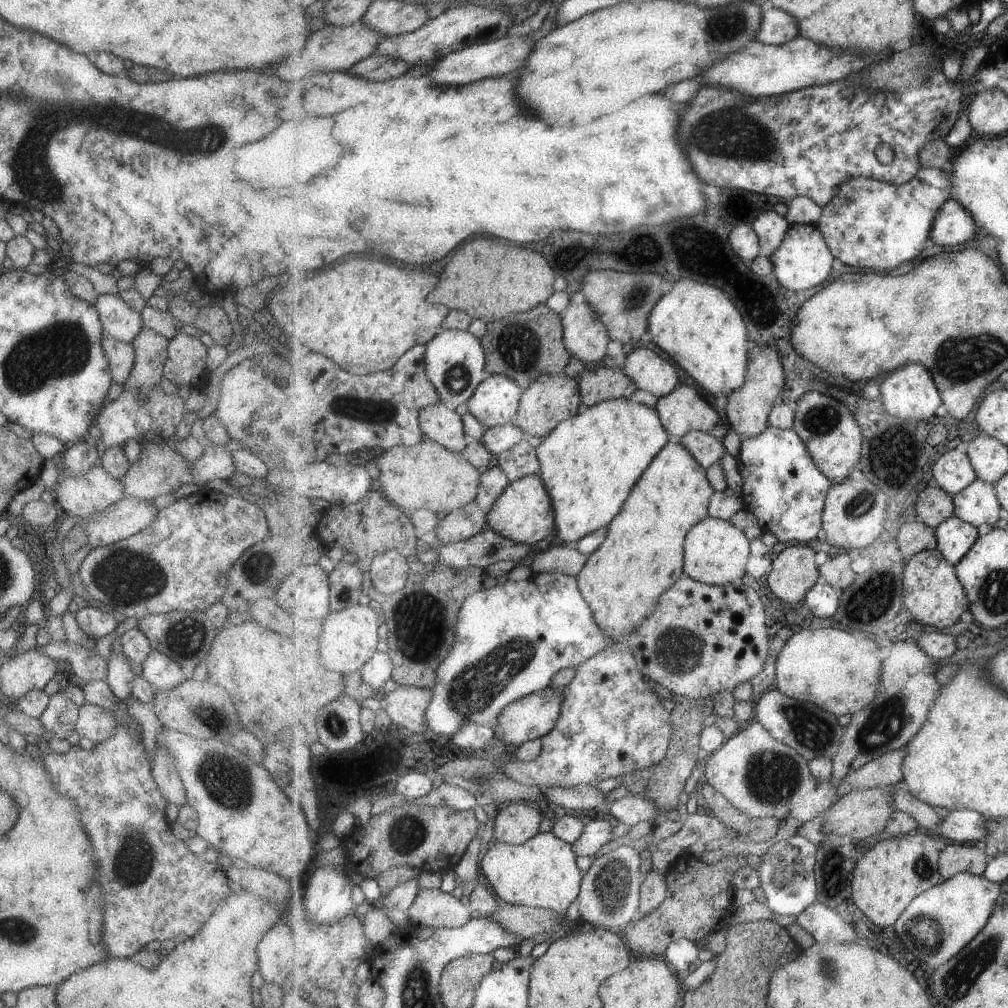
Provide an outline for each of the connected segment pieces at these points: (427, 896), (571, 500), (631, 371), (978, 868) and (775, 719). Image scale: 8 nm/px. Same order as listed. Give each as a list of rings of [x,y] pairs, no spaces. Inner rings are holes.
[[[421,889],[408,908],[411,924],[426,927],[462,927],[473,918],[469,906],[465,906],[452,893],[440,889]]]
[[[627,398],[607,399],[595,406],[583,407],[575,416],[559,423],[536,449],[541,463],[539,474],[554,502],[556,532],[560,542],[577,544],[584,536],[609,525],[622,511],[643,472],[671,439],[656,408],[635,404]]]
[[[649,348],[633,350],[623,370],[635,381],[638,389],[649,391],[658,399],[679,386],[677,368]]]
[[[951,844],[942,851],[938,863],[944,880],[962,872],[983,875],[990,860],[983,844]]]
[[[777,687],[769,688],[754,706],[754,720],[759,721],[780,741],[802,754],[808,761],[814,758],[833,759],[839,752],[846,727],[839,724],[838,716],[812,702],[803,702],[783,694]]]

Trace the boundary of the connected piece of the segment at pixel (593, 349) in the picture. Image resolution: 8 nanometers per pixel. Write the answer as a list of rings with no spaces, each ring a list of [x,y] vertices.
[[[585,301],[579,306],[569,305],[562,323],[564,341],[572,356],[585,366],[601,364],[612,339],[599,313]]]

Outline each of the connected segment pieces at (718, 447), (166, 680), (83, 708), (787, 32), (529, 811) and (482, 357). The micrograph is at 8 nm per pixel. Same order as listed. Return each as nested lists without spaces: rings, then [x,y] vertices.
[[[691,431],[679,438],[694,455],[695,458],[708,469],[718,463],[727,452],[723,439],[716,438],[703,431]]]
[[[151,651],[140,665],[142,678],[155,692],[171,690],[187,678],[174,660],[157,651]]]
[[[86,702],[79,707],[73,730],[79,738],[87,738],[93,743],[98,743],[107,740],[113,734],[115,727],[111,711]]]
[[[775,6],[764,12],[756,39],[768,45],[787,44],[800,34],[798,20]]]
[[[522,802],[508,803],[498,808],[493,826],[493,838],[482,848],[487,852],[495,843],[522,845],[539,832],[543,813],[539,809],[525,806]]]
[[[445,329],[427,344],[426,373],[442,396],[443,402],[459,406],[475,394],[479,383],[489,375],[486,369],[486,350],[481,340],[471,331]]]

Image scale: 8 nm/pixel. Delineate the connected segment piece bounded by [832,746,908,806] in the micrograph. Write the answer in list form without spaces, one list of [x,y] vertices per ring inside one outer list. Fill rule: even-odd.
[[[907,746],[888,752],[878,759],[870,760],[866,766],[850,772],[845,780],[840,782],[838,788],[838,798],[834,800],[832,806],[846,794],[855,789],[872,789],[875,787],[886,787],[895,785],[904,780],[903,761],[908,753]]]

